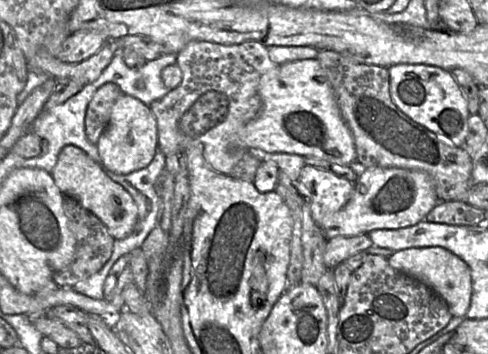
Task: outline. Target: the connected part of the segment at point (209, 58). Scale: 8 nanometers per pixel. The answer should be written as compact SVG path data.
M191 41L179 53L175 63L182 71L182 81L160 100L149 107L157 123L158 150L165 156L175 151L186 151L192 146L202 148L203 157L209 166L224 175L242 159L246 149L239 131L246 123L256 118L262 108L258 88L261 78L278 64L273 62L268 47L256 41L236 45L222 45L208 41Z

